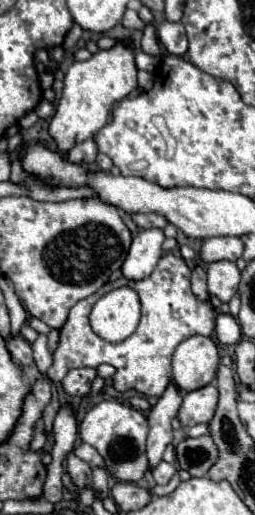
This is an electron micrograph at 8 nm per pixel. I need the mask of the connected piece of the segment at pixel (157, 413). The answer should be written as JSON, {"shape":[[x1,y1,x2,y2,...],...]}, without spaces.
{"shape":[[170,383,164,395,158,399,158,403,150,409,150,415,148,415,150,433,146,441,146,455,148,455,150,469,154,469,162,461,166,445,172,443,170,421,178,415,180,405,182,405,182,393,174,383]]}

